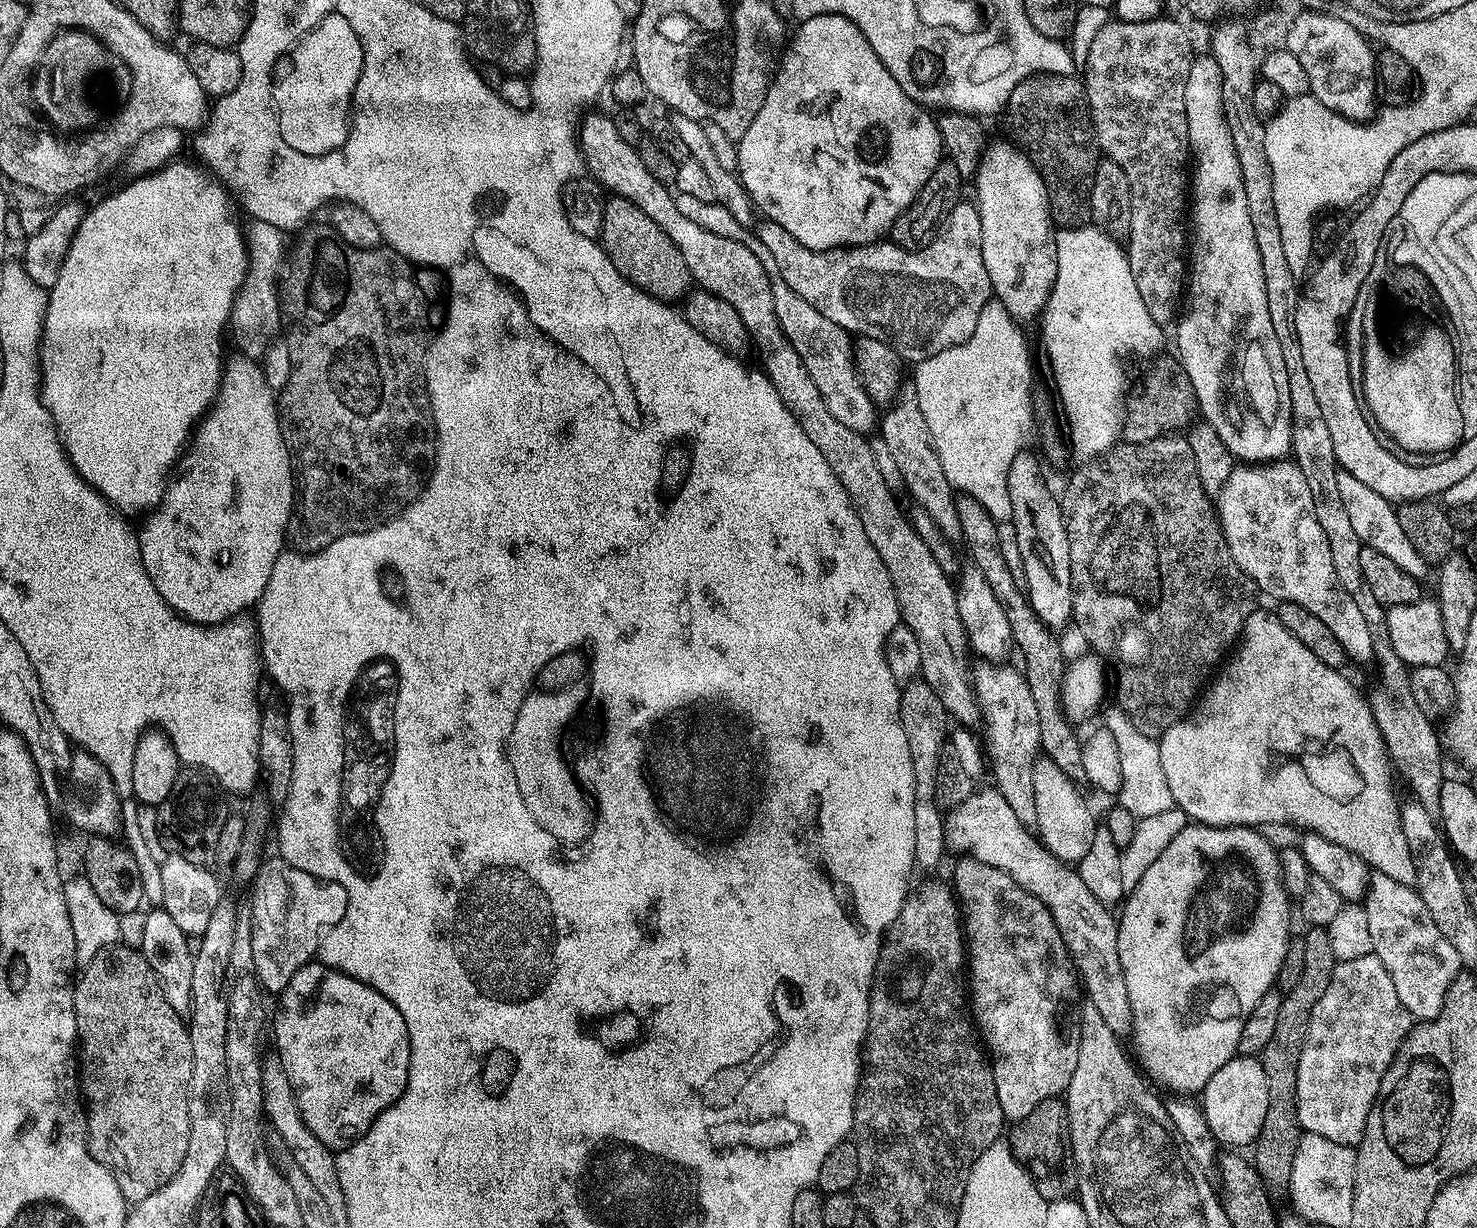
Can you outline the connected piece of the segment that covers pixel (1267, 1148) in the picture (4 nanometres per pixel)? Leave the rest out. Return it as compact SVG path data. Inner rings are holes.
M1312 926L1302 936L1302 979L1298 987L1283 993L1278 1006L1278 1023L1270 1042L1261 1050L1259 1059L1262 1070L1266 1070L1266 1091L1270 1093L1270 1106L1266 1106L1266 1122L1262 1122L1260 1137L1254 1145L1254 1163L1265 1182L1273 1185L1287 1185L1294 1160L1294 1150L1298 1146L1302 1129L1296 1113L1296 1087L1298 1086L1298 1058L1302 1058L1302 1046L1308 1037L1310 1014L1318 1006L1318 998L1326 994L1330 978L1334 978L1334 949L1330 947L1328 929L1324 926Z

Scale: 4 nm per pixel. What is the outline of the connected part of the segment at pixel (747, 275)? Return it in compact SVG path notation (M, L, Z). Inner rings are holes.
M592 112L581 124L579 121L578 143L583 163L592 179L597 180L609 193L625 196L630 202L634 202L634 206L638 206L638 210L643 210L651 220L658 222L658 226L666 230L670 242L678 246L678 251L682 253L682 258L690 270L693 281L707 292L718 294L718 298L734 306L738 318L742 318L742 326L746 326L751 347L753 349L756 347L756 352L760 355L759 367L774 386L774 390L778 390L778 398L782 398L782 402L796 416L796 421L800 423L802 430L806 430L806 438L810 438L810 442L814 442L814 446L822 450L822 458L830 462L830 470L834 470L838 482L842 482L850 502L856 507L856 513L862 522L862 530L866 530L866 538L870 538L874 550L878 550L878 558L882 558L886 566L886 574L890 574L892 579L894 594L898 598L900 607L901 621L906 626L910 626L910 630L914 630L914 635L918 637L918 647L922 650L920 676L923 683L927 684L930 690L934 690L934 694L938 694L942 706L957 725L976 726L976 723L981 723L982 707L976 697L974 672L973 669L968 669L968 656L970 657L968 635L962 626L962 618L958 614L957 585L944 573L942 566L934 562L934 554L930 554L930 546L926 546L926 542L918 538L918 530L914 530L914 526L908 521L905 509L903 507L900 509L900 504L896 501L897 493L882 478L882 470L878 470L878 462L874 462L874 450L870 450L868 440L861 433L850 430L850 426L842 426L842 422L838 422L838 418L830 414L830 409L826 407L822 394L818 394L818 386L814 386L814 378L810 378L810 370L806 370L802 358L798 358L798 350L794 350L790 338L786 338L778 322L778 314L774 314L774 294L770 290L770 278L766 265L758 262L758 258L754 258L754 250L742 246L742 242L734 242L734 238L721 238L718 234L713 234L711 230L690 222L690 218L685 218L678 210L678 202L673 189L667 184L658 182L658 178L654 178L650 170L646 170L646 162L642 162L637 145L624 141L622 134L618 134L618 126L611 115L603 116L600 112Z

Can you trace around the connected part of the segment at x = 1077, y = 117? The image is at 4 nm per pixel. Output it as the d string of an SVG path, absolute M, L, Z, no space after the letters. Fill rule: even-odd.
M1041 74L1023 80L1008 100L1006 116L1012 119L1012 128L1016 131L1015 139L1028 153L1034 167L1044 179L1048 191L1048 208L1052 219L1060 228L1082 228L1092 224L1090 210L1090 190L1094 190L1094 174L1102 156L1098 151L1092 114L1088 107L1088 89L1079 75L1049 76Z

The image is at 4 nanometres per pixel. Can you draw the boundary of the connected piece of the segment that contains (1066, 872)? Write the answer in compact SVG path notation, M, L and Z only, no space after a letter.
M995 787L973 791L966 802L951 809L945 815L944 829L951 851L969 854L1010 874L1018 886L1047 906L1072 956L1087 1001L1098 1009L1098 1015L1116 1036L1131 1037L1130 993L1126 990L1126 974L1122 974L1122 958L1118 958L1118 921L1112 917L1111 907L1090 892L1071 865L1052 855L1025 824L1018 822L1018 814L1010 810L1010 802Z

